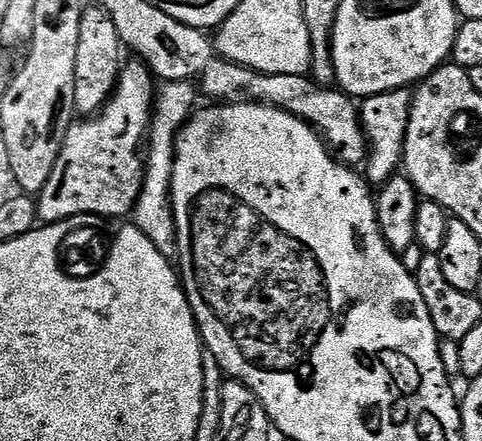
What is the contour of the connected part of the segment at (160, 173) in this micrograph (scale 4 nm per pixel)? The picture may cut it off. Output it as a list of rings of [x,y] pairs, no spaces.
[[[191,80],[164,82],[155,89],[152,122],[146,133],[146,155],[142,160],[144,181],[140,184],[136,205],[130,213],[131,223],[135,224],[138,230],[142,230],[142,234],[146,234],[146,238],[150,238],[154,246],[158,246],[163,256],[169,258],[176,256],[176,223],[172,213],[176,138],[197,107],[196,96],[198,97],[198,88]]]

